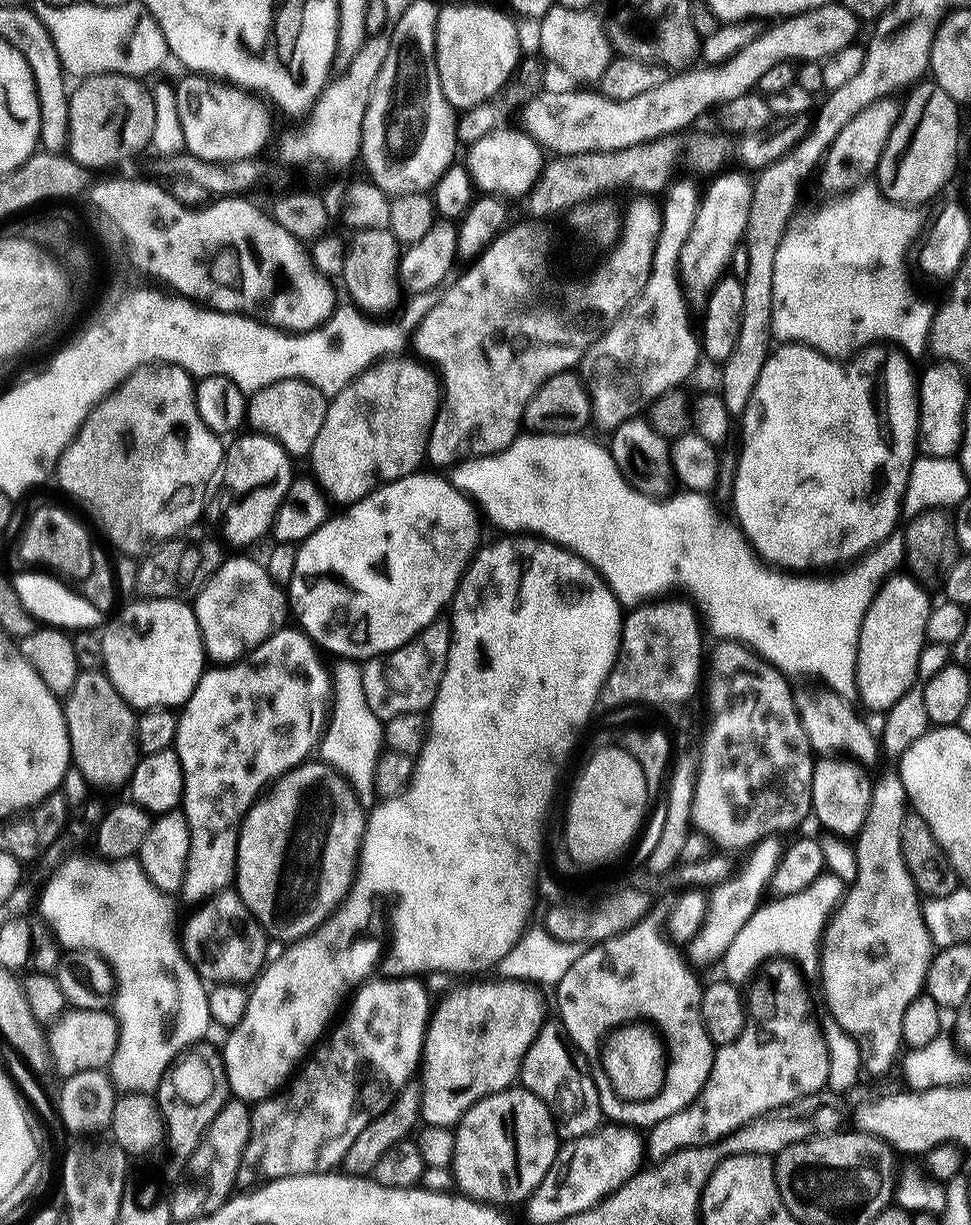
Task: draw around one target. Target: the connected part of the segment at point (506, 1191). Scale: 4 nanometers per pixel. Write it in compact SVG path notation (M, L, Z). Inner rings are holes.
M523 1086L505 1088L503 1092L482 1098L464 1114L454 1131L456 1141L450 1167L455 1187L468 1199L479 1200L481 1204L504 1206L504 1203L519 1205L527 1201L528 1195L540 1185L556 1157L558 1137L552 1116L547 1106Z

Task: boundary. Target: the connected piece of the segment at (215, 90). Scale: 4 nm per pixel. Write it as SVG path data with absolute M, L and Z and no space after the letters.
M184 74L175 85L178 119L182 121L182 136L189 153L204 160L226 163L229 160L251 160L268 142L272 132L272 116L259 95L244 88L205 74Z

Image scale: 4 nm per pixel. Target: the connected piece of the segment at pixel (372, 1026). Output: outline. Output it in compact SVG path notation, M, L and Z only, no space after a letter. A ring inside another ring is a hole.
M373 978L355 989L354 995L347 1005L347 1008L349 1007L348 1013L346 1013L347 1008L343 1013L343 1016L345 1015L344 1021L340 1025L337 1023L331 1029L327 1039L303 1061L302 1067L291 1077L287 1087L271 1096L267 1096L266 1099L259 1101L251 1109L250 1138L246 1142L246 1150L242 1154L240 1169L236 1174L236 1184L239 1187L242 1186L243 1188L241 1189L252 1190L259 1185L268 1183L270 1180L286 1178L287 1176L305 1176L315 1172L330 1172L337 1166L343 1165L346 1150L350 1150L354 1138L358 1138L358 1134L362 1134L362 1130L366 1130L366 1126L375 1116L380 1116L386 1111L400 1091L417 1075L418 1065L424 1051L424 1032L428 1029L428 1018L430 1015L430 1000L428 1004L428 996L430 997L429 989L421 981L420 985L418 981L419 979L416 978Z

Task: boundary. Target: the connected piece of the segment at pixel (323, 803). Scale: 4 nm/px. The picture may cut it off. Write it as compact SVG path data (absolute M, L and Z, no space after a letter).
M323 762L312 763L299 764L297 768L292 768L289 772L279 777L249 808L248 815L244 818L244 823L240 825L240 841L236 847L234 888L235 891L239 892L241 902L252 912L252 917L263 926L265 933L273 941L284 940L283 942L291 942L293 940L301 940L303 936L310 935L323 920L328 919L336 911L336 905L348 895L348 889L352 886L352 877L356 874L356 866L360 855L360 840L364 837L366 823L365 809L362 807L360 799L352 793L352 787L346 783L339 772L336 772Z

